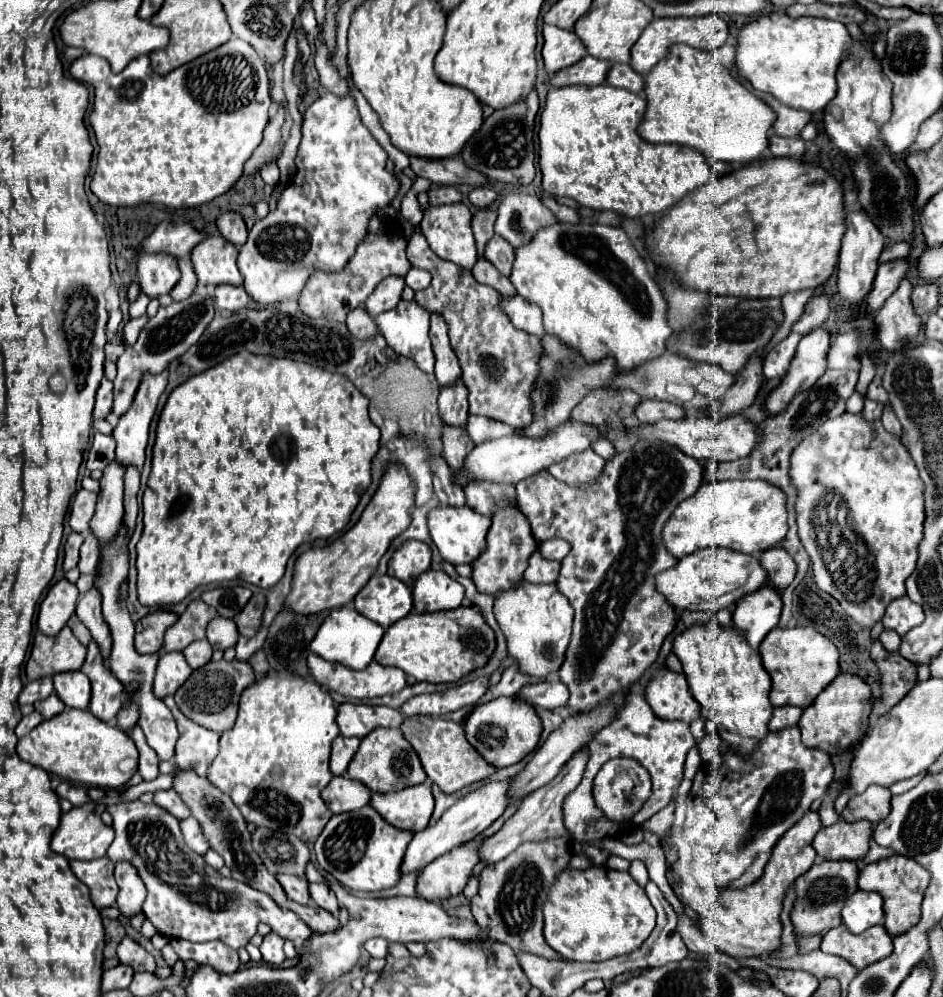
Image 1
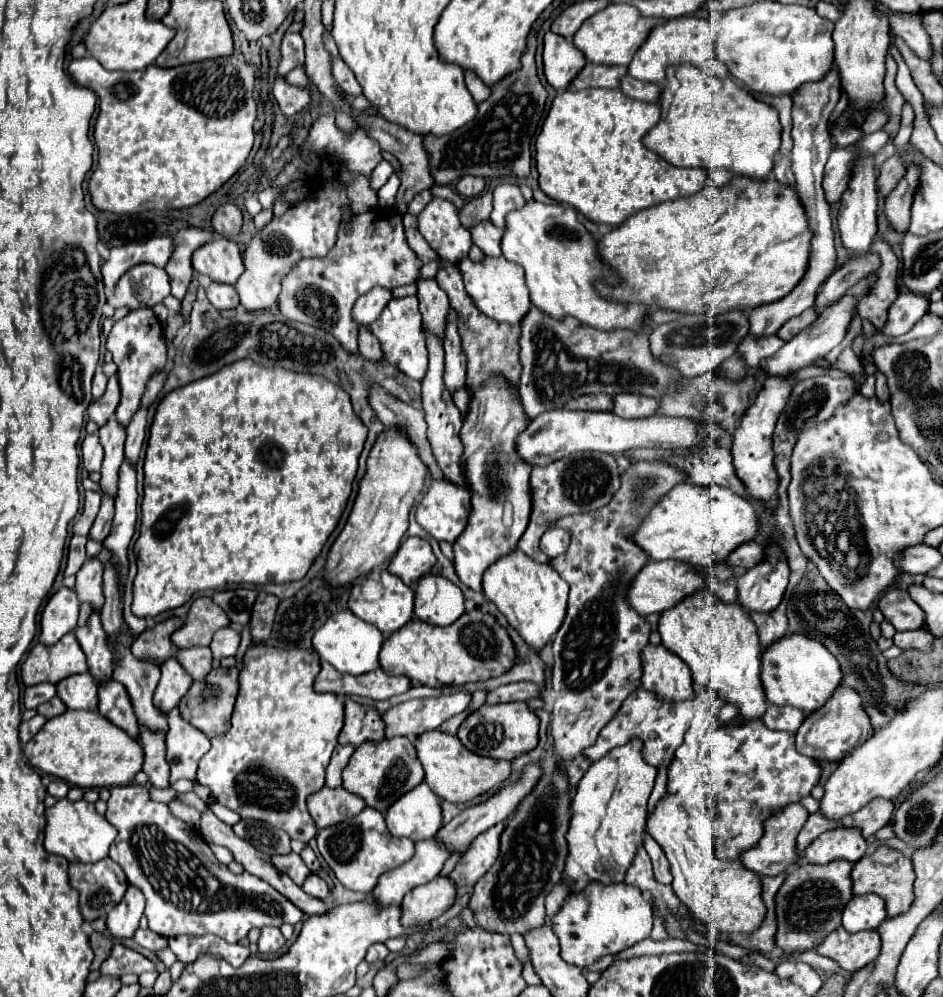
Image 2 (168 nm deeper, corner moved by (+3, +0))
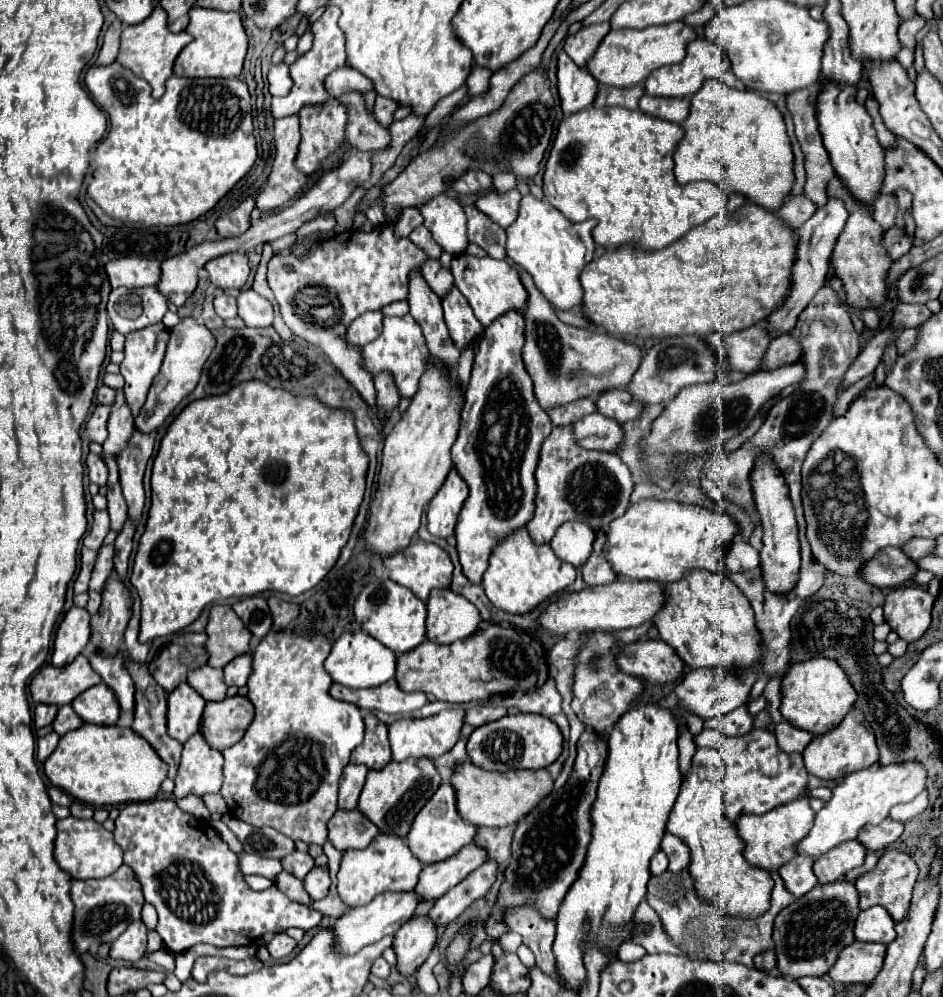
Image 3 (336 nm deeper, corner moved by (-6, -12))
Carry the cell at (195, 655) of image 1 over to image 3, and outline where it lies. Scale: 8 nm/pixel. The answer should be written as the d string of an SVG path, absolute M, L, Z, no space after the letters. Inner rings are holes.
M203 665L195 671L189 671L187 683L205 699L205 701L221 701L225 699L227 685L223 681L223 671Z

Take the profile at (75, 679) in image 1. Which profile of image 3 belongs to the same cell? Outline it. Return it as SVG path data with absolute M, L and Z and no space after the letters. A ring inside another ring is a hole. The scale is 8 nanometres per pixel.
M105 683L87 689L83 695L75 697L71 705L85 723L95 725L115 725L121 713L113 691Z

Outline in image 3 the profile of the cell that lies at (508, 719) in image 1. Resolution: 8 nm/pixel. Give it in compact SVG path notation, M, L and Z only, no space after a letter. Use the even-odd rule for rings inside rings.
M509 713L499 721L477 727L469 737L467 753L477 767L487 771L543 769L559 757L561 743L561 731L551 719L533 713Z

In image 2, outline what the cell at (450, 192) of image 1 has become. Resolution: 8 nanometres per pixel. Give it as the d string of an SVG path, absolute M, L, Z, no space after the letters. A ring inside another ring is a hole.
M426 189L426 191L422 191L422 193L418 193L410 203L408 203L408 209L406 209L406 213L410 213L410 215L418 215L424 207L426 207L426 203L432 199L432 193Z

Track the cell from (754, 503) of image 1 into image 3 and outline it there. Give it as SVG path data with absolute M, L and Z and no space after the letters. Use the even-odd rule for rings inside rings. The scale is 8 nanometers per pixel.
M647 497L629 505L625 515L609 523L605 557L619 577L673 583L695 569L721 573L723 555L737 533L739 525L725 513L691 503Z

